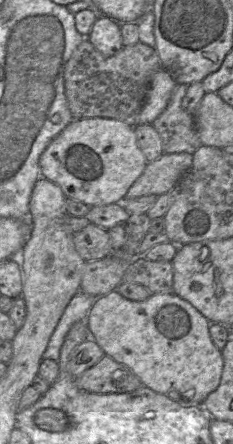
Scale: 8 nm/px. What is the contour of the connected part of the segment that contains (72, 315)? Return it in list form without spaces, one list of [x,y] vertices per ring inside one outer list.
[[[82,291],[74,295],[49,340],[43,359],[51,359],[58,362],[66,335],[75,323],[85,321],[94,300],[94,297]]]

